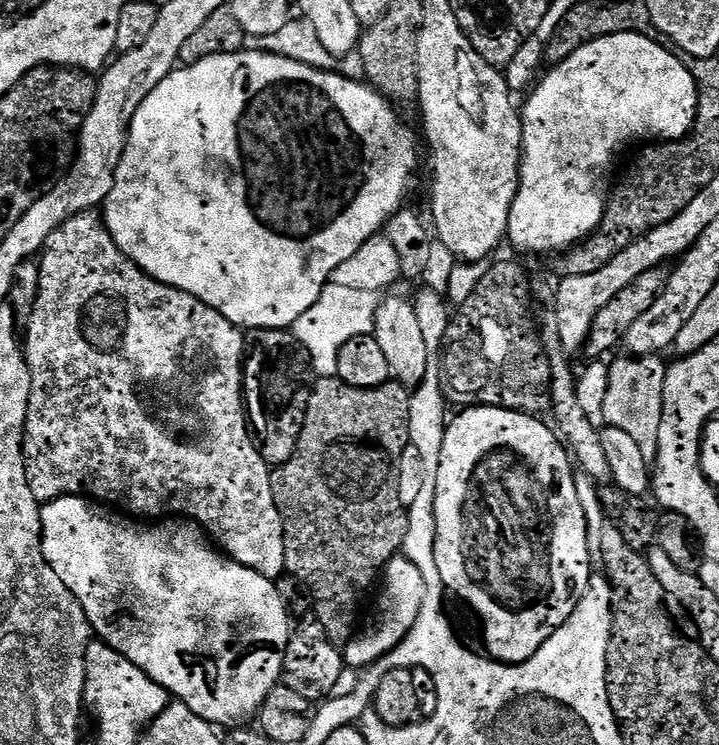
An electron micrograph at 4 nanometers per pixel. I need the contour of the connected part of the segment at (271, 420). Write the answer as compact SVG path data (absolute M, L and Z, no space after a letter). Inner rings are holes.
M261 328L253 331L250 336L256 345L249 347L244 362L244 403L246 405L246 419L254 433L256 447L260 449L260 457L270 466L279 466L290 462L294 450L298 446L298 438L302 434L302 426L306 418L306 410L310 402L314 373L312 359L298 342L298 338L291 330L283 328Z

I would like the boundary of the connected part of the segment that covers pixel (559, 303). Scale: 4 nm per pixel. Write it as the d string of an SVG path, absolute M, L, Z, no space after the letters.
M628 247L616 255L609 264L602 267L601 270L595 271L594 274L563 277L559 281L560 286L554 294L554 307L558 318L559 340L564 351L571 352L579 347L581 349L587 343L593 320L602 307L617 297L622 290L632 285L635 278L640 278L647 270L655 268L653 264L644 264L644 268L640 268L640 272L632 272L632 276L628 276L628 272L620 272L620 260L624 260L624 256L632 256L631 248Z

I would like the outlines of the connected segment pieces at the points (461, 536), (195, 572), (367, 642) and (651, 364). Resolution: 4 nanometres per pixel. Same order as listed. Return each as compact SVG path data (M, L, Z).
M468 406L456 417L447 421L445 442L442 445L441 462L438 463L438 478L434 510L436 511L436 541L434 542L434 558L438 558L438 574L442 574L442 582L449 593L452 592L484 623L484 644L487 655L501 664L520 664L529 660L542 642L546 642L574 614L578 602L584 597L584 591L594 579L593 555L588 550L587 520L575 489L574 464L570 453L562 443L559 435L551 427L543 424L543 419L532 414L512 412L509 408L491 406Z
M59 496L57 500L49 500L41 507L40 521L42 554L54 570L54 574L58 574L58 578L66 582L74 598L78 598L82 610L86 610L86 618L92 624L93 633L113 650L127 656L130 662L140 667L150 679L164 688L169 697L190 706L190 710L194 710L194 714L198 714L198 718L202 718L207 724L236 726L241 722L251 721L248 719L251 716L253 719L259 713L268 695L281 683L284 674L284 655L288 649L288 639L292 637L294 631L293 625L288 625L290 613L282 602L275 583L267 580L262 574L242 566L223 551L217 550L210 543L204 529L187 518L164 518L159 522L141 522L139 519L129 518L112 510L99 512L92 507L96 506L91 499L82 496Z
M403 554L395 556L382 573L382 583L378 588L380 609L377 610L372 625L365 632L364 629L357 631L351 642L343 645L345 665L361 670L394 650L408 637L414 622L418 622L418 614L424 611L424 599L428 591L430 590L419 573L418 566L414 566L414 562L410 562Z
M659 355L625 359L611 361L608 369L610 386L606 390L604 423L630 434L642 450L643 457L652 462L658 454L658 426L662 426L664 387L669 365L663 364Z

